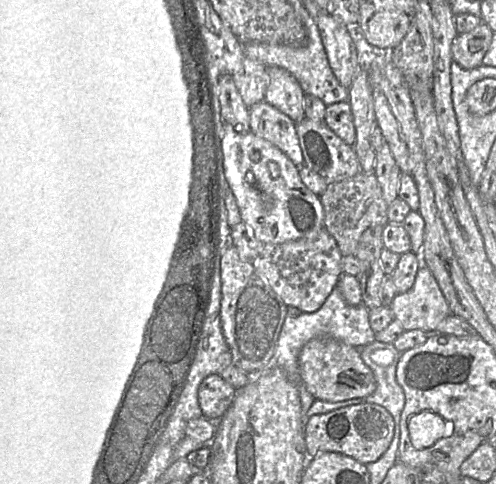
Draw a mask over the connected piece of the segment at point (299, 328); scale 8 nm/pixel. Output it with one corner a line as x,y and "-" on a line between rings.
335,287
322,307
314,313
302,313
298,317
287,316
277,341
274,356
265,369
280,368
288,380
297,388
301,402
301,415
304,427
308,422
308,410
315,398
306,389
299,370
298,357
302,348
316,338
332,338
355,348
363,348
375,341
375,333
369,323
369,310
364,304
350,306
343,299
339,288

